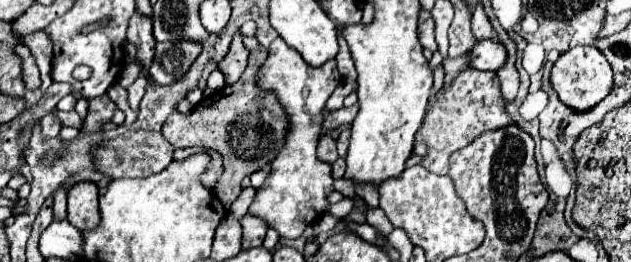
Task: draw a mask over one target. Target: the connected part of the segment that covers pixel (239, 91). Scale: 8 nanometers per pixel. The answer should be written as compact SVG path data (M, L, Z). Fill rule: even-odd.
M265 47L251 51L249 65L237 83L225 85L211 97L205 97L199 105L195 105L195 109L189 115L183 113L171 115L163 125L163 137L171 145L175 147L201 145L207 149L217 149L223 155L225 173L215 183L213 189L221 203L225 203L225 209L229 209L233 199L237 199L241 191L241 181L247 175L271 165L277 153L285 147L285 139L289 133L289 115L277 101L277 95L273 91L257 87L255 83L255 75L263 67L265 59L267 59Z

